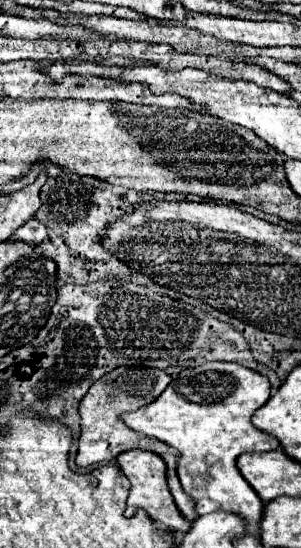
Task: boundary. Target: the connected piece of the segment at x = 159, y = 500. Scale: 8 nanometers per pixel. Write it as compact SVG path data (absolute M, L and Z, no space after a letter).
M127 450L117 458L117 464L131 482L125 516L133 516L137 508L143 508L143 510L147 510L149 518L155 520L157 524L163 524L163 528L167 528L171 532L175 532L175 530L189 532L191 522L187 522L185 516L181 516L177 504L175 504L175 500L173 500L173 496L169 492L167 466L165 466L165 460L161 456L157 456L153 452L147 452L147 450Z

